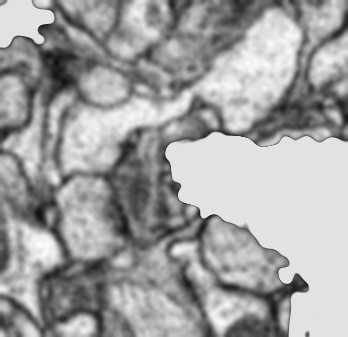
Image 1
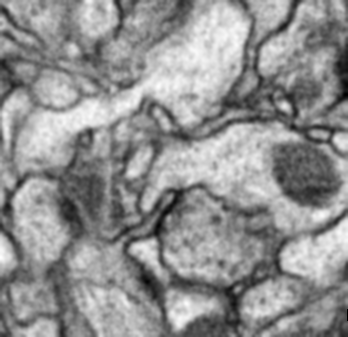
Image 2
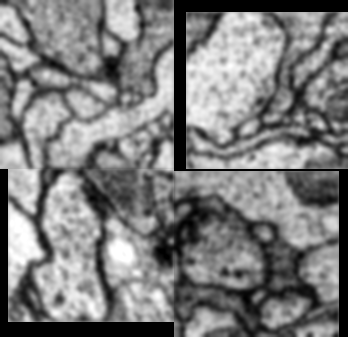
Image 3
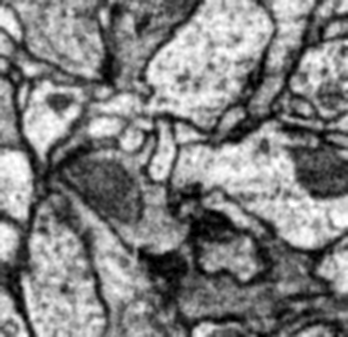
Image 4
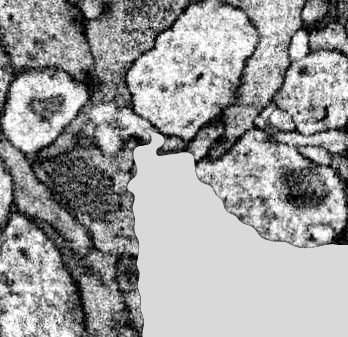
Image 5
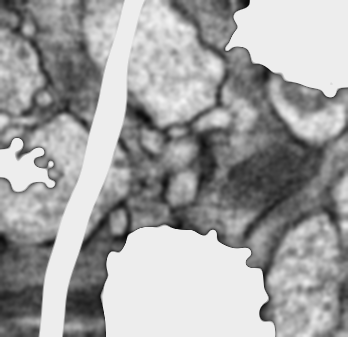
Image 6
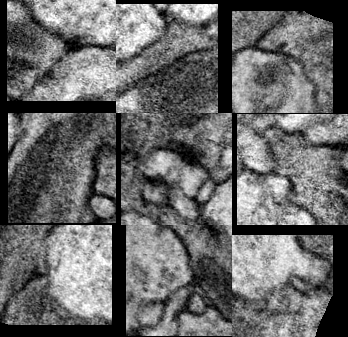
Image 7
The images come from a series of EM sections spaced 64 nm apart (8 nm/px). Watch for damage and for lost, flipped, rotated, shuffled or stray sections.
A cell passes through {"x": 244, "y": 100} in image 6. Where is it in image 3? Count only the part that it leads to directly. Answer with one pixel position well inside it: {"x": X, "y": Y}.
{"x": 133, "y": 148}

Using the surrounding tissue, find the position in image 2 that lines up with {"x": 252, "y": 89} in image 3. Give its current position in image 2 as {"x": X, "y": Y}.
{"x": 217, "y": 70}

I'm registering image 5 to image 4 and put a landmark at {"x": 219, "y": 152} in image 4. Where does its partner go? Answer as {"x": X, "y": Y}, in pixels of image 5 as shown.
{"x": 201, "y": 165}

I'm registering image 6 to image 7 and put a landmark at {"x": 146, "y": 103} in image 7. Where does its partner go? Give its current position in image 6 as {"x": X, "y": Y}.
{"x": 247, "y": 200}

